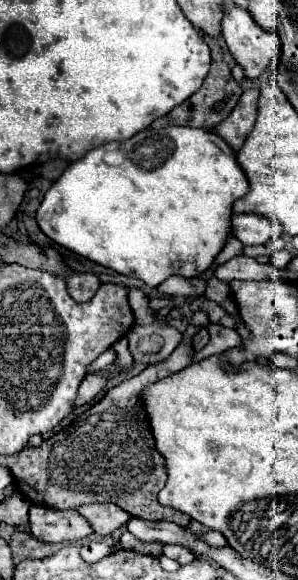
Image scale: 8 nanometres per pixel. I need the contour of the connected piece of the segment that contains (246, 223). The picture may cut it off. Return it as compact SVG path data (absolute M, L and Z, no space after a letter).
M236 214L232 216L232 236L238 238L244 246L266 244L280 236L280 224L268 222L268 218L260 218L258 214Z

